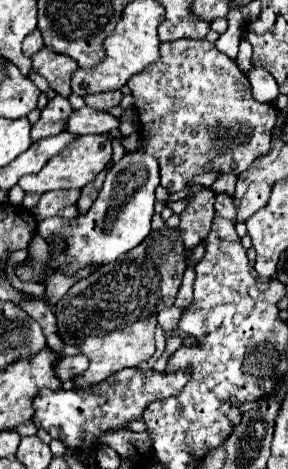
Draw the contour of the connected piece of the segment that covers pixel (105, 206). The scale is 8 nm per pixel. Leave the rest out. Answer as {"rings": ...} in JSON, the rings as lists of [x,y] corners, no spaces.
{"rings":[[[143,150],[127,152],[109,172],[99,198],[93,202],[89,212],[79,218],[59,218],[41,220],[37,232],[45,238],[59,236],[65,240],[65,250],[55,250],[53,264],[65,274],[75,276],[77,270],[89,264],[107,264],[117,260],[121,254],[129,252],[141,244],[151,232],[155,188],[159,186],[159,164]]]}

